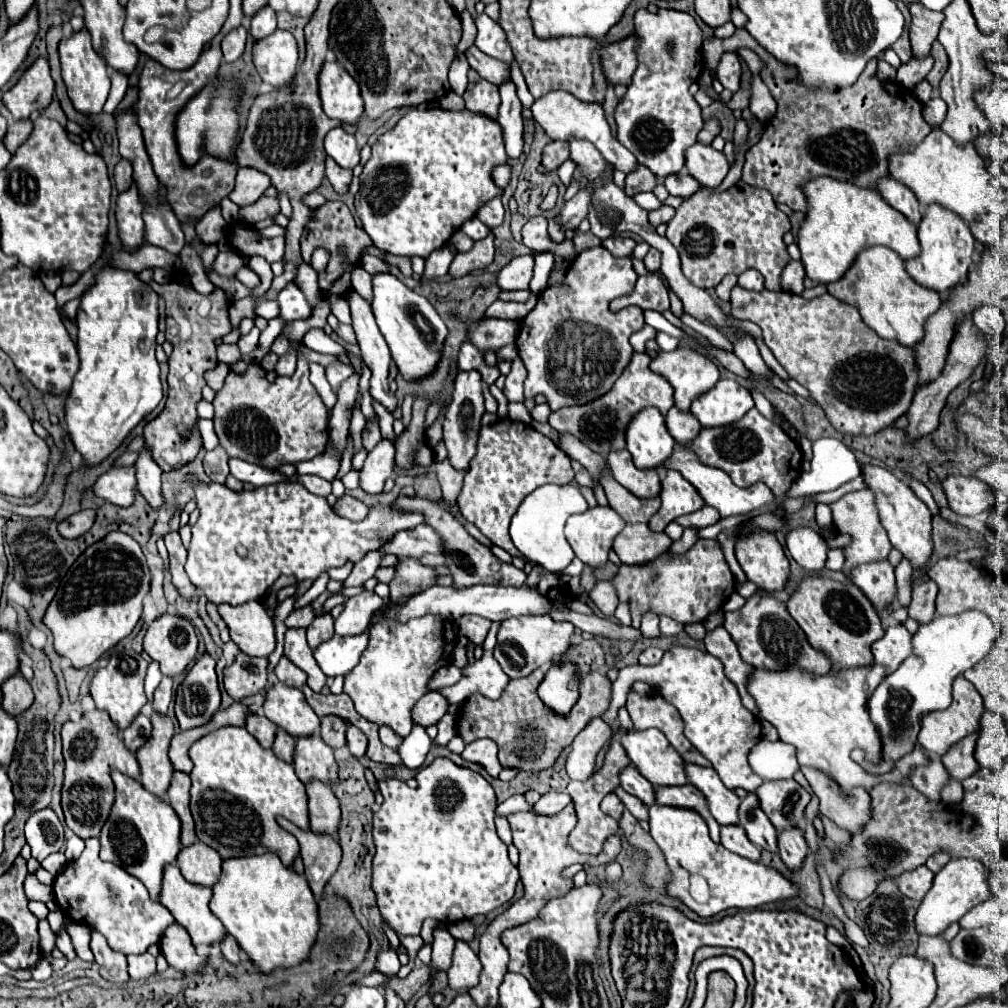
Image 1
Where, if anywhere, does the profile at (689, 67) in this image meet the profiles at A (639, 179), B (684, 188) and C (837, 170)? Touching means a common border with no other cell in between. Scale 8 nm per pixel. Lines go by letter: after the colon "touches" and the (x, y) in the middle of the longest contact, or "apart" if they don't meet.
A: touches (650, 170)
B: touches (673, 174)
C: touches (702, 54)

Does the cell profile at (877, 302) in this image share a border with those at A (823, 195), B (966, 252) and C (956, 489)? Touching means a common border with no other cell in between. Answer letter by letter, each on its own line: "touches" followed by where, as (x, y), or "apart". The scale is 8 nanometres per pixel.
A: touches (864, 249)
B: touches (919, 282)
C: apart

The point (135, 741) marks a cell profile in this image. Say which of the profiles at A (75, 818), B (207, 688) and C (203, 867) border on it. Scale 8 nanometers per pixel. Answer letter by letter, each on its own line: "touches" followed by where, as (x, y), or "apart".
A: touches (125, 744)
B: apart
C: apart

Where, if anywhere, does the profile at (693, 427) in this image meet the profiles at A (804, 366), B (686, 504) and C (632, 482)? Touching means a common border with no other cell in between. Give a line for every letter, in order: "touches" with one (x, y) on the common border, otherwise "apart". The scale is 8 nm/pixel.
A: apart
B: apart
C: apart

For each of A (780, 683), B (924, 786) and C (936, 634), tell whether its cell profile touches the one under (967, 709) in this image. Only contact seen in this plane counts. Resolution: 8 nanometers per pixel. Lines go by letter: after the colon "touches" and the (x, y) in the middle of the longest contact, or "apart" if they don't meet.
A: touches (921, 748)
B: touches (934, 752)
C: touches (937, 710)

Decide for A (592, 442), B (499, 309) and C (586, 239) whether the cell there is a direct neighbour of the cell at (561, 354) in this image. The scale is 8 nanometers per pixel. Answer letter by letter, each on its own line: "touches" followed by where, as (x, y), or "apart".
A: touches (599, 396)
B: touches (533, 308)
C: touches (590, 247)

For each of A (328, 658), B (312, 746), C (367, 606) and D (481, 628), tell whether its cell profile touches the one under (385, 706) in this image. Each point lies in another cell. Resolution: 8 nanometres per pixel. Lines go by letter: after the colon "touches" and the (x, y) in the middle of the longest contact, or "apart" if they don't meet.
A: touches (361, 654)
B: apart
C: touches (370, 623)
D: touches (456, 628)

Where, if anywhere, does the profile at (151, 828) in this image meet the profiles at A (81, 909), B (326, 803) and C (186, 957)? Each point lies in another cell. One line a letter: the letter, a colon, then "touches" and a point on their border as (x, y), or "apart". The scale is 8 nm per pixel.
A: touches (125, 870)
B: apart
C: apart

